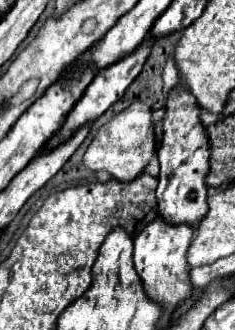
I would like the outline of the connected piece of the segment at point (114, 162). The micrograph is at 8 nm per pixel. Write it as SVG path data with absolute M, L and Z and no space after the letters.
M136 101L127 110L119 112L111 122L107 122L97 136L93 138L91 146L87 148L83 156L83 164L89 170L107 170L121 182L135 180L143 168L151 162L155 156L157 144L155 144L155 130L153 130L152 109L147 104Z

